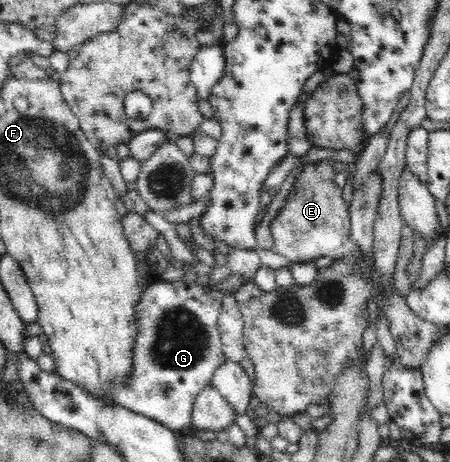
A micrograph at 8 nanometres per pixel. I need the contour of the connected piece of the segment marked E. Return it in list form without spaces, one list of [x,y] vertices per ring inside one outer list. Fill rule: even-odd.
[[[335,161],[307,164],[295,180],[284,206],[271,220],[273,249],[292,263],[307,263],[321,256],[329,256],[335,262],[357,252],[357,245],[351,239],[350,212],[341,197],[341,188],[333,181],[337,172],[332,168],[332,162]]]

